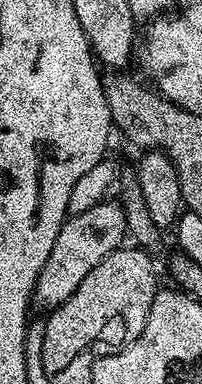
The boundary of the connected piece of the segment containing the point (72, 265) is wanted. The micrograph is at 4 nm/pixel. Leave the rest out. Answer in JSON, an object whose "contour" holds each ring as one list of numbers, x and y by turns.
{"contour":[[104,202,85,210,85,214,68,216,53,242,53,250,49,250,49,258,45,258,45,266,41,266,41,274,35,283,34,303,46,310,54,310,65,303,77,286,85,282,85,274,109,253,116,252,127,235,126,216,119,202]]}

